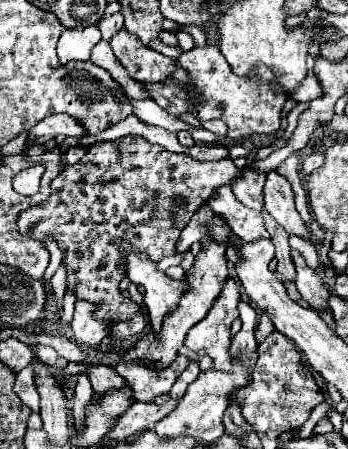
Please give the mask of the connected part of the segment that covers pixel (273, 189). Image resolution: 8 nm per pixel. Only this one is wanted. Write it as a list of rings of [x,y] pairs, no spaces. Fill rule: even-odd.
[[[276,171],[268,173],[264,199],[266,199],[266,205],[264,205],[266,211],[276,219],[276,223],[280,223],[280,227],[288,235],[298,235],[310,243],[316,243],[316,239],[312,237],[312,233],[308,231],[308,227],[304,225],[302,217],[294,207],[294,193],[290,189],[290,183]]]

